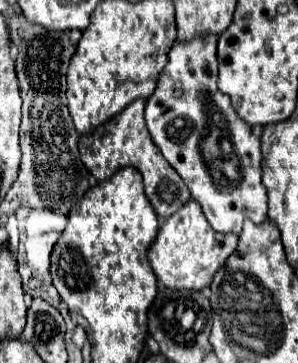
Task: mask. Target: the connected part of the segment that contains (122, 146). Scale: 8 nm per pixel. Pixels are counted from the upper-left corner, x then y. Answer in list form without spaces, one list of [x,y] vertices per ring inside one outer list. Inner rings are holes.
[[[143,99],[131,101],[131,105],[127,105],[113,119],[99,125],[93,133],[81,135],[79,153],[81,153],[81,161],[87,167],[87,171],[99,181],[105,181],[105,179],[113,177],[113,173],[117,173],[121,167],[131,165],[131,167],[139,169],[139,173],[143,175],[145,195],[147,195],[149,203],[153,205],[155,213],[161,215],[161,217],[169,217],[181,205],[185,205],[185,201],[189,201],[191,195],[189,195],[187,185],[175,173],[175,169],[165,161],[161,151],[155,147],[155,143],[153,143],[153,139],[151,139],[151,135],[149,135],[149,131],[145,127],[143,107],[145,107]]]

